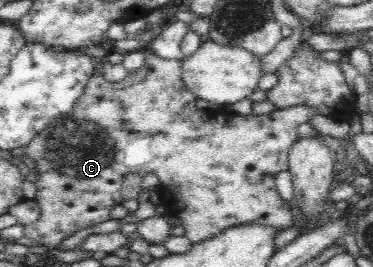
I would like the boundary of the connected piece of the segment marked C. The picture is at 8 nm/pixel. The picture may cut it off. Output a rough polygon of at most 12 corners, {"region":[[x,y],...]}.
{"region":[[181,60],[92,77],[26,147],[34,245],[154,172],[193,243],[292,211],[275,176],[320,110],[197,110]]}

